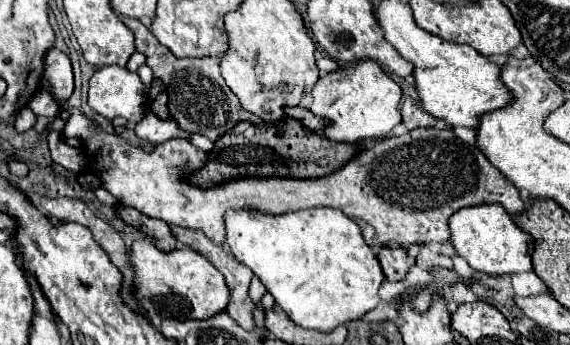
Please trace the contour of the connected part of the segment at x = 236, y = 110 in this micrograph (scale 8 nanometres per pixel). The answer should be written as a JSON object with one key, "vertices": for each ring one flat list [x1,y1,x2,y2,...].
{"vertices":[[119,16,119,20,123,20,123,24,127,24,127,28,133,32,135,48,147,56,145,64,153,70,155,78,163,80,169,96,169,116,181,130,185,130,187,134,201,134,209,140,217,140,243,120,251,122,253,126,263,126,263,120,243,110,237,96,231,92,231,88,227,88,219,70,219,58,175,58,139,20,131,20,127,16]]}

